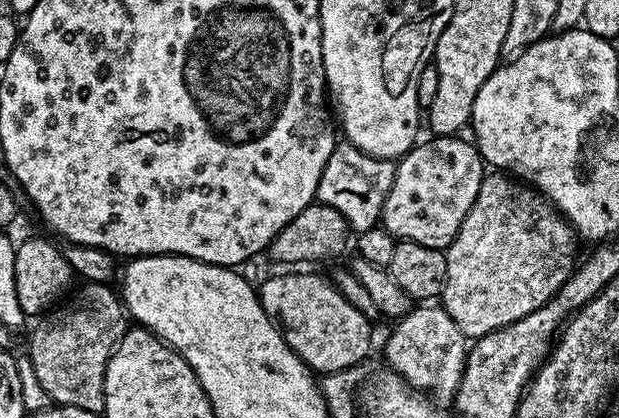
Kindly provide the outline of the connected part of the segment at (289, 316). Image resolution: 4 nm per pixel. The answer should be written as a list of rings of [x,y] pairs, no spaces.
[[[276,274],[264,283],[259,283],[258,293],[262,308],[279,326],[286,344],[290,344],[293,352],[317,375],[323,376],[345,370],[369,357],[373,323],[365,314],[358,312],[358,308],[354,308],[350,300],[346,300],[329,279],[327,282],[320,274]]]

